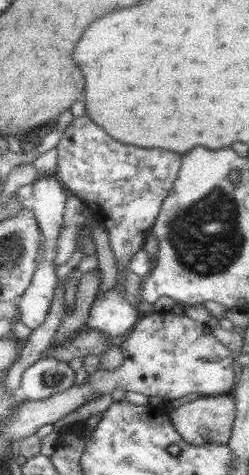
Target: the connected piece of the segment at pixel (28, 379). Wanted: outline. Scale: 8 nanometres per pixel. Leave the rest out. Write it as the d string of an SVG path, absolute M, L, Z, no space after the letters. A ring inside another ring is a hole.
M44 355L24 371L21 390L25 400L39 401L74 386L75 379L70 363Z

